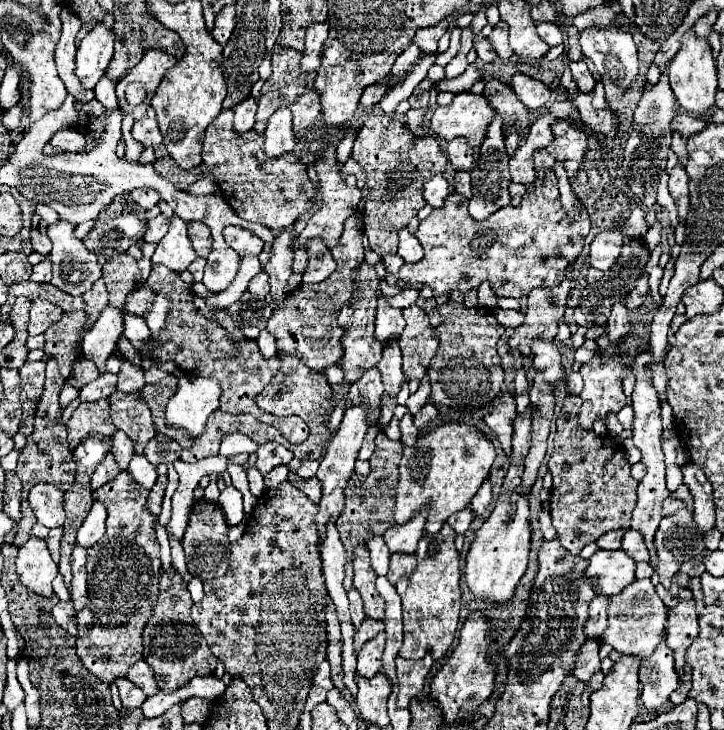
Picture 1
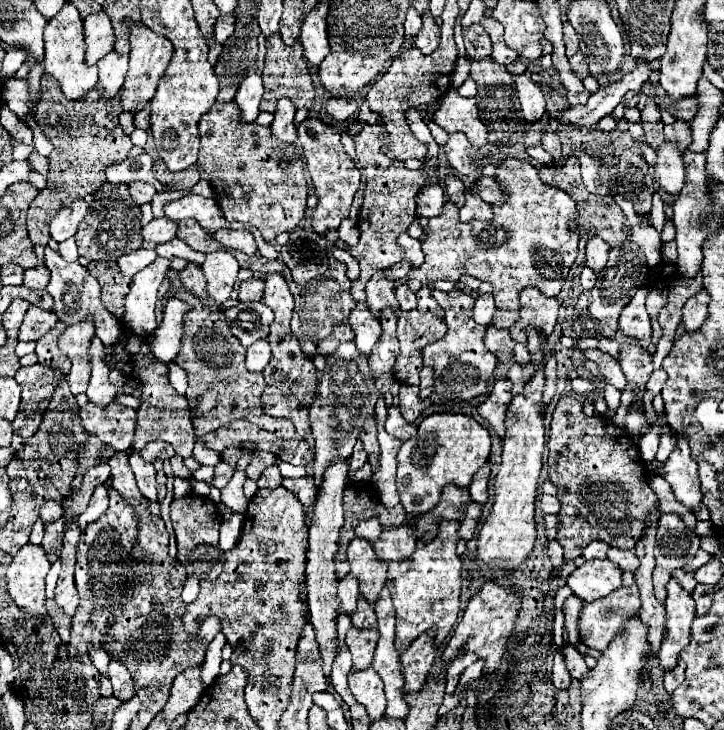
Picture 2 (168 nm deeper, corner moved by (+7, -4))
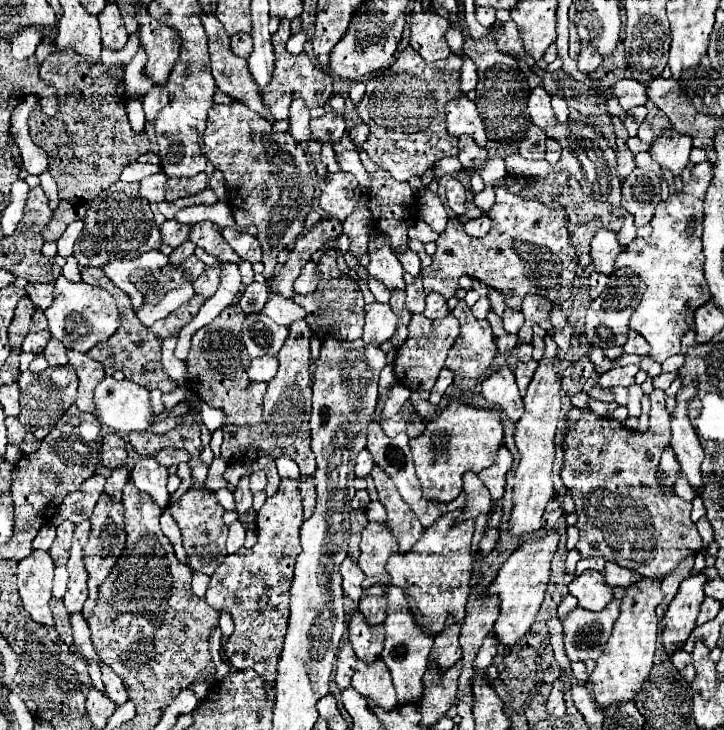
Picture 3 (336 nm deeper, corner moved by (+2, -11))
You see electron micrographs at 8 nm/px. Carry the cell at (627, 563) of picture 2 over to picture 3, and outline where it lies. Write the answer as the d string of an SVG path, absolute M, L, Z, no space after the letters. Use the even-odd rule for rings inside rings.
M607 561L607 563L605 563L605 579L607 579L607 583L609 583L611 587L617 587L617 585L629 587L629 585L641 581L643 577L641 577L639 573L631 571L631 569L625 569L625 567L613 563L613 561Z

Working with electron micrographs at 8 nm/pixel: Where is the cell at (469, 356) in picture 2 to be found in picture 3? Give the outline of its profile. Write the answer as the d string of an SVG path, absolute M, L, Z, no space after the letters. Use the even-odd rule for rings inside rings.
M463 299L457 303L457 307L451 311L451 315L459 319L461 333L459 333L457 341L453 343L453 347L449 349L445 367L453 369L453 373L455 373L453 387L457 387L461 391L475 391L477 385L491 373L491 365L493 365L495 355L497 355L497 347L495 347L495 341L493 341L493 335L491 335L491 327L489 327L487 319L475 319L473 313L471 313L471 307Z

